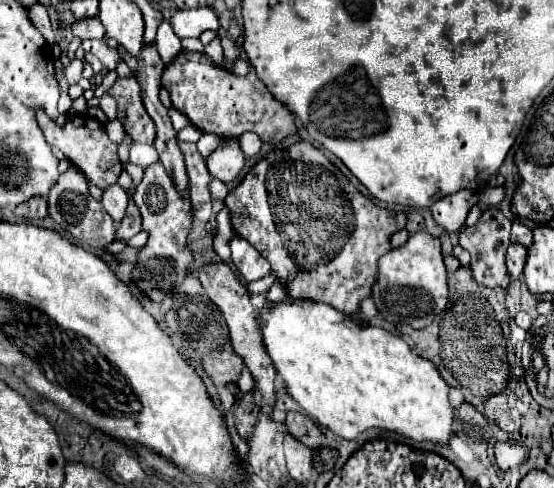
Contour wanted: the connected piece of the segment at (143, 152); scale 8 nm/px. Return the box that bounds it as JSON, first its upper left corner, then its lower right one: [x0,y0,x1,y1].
[129,142,159,168]

